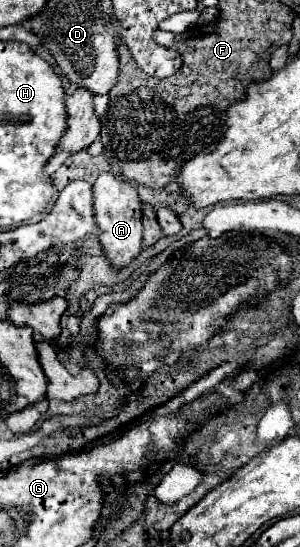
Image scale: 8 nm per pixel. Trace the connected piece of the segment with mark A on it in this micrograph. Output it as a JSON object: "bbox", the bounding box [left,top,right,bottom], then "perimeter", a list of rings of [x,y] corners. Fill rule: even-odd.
{"bbox":[94,172,142,268],"perimeter":[[[110,172],[100,174],[94,184],[94,212],[98,222],[98,240],[104,256],[108,258],[112,268],[126,268],[142,250],[142,212],[136,188],[124,180],[118,180]]]}

